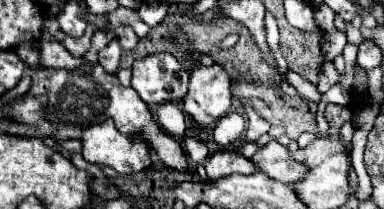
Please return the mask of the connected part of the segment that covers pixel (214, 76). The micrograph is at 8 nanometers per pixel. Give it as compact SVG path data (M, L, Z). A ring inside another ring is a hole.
M195 65L191 69L191 83L189 83L189 93L183 97L183 113L189 115L195 123L195 127L205 129L213 125L217 119L227 115L231 107L231 79L223 71L223 67L213 65L213 67L203 67Z

